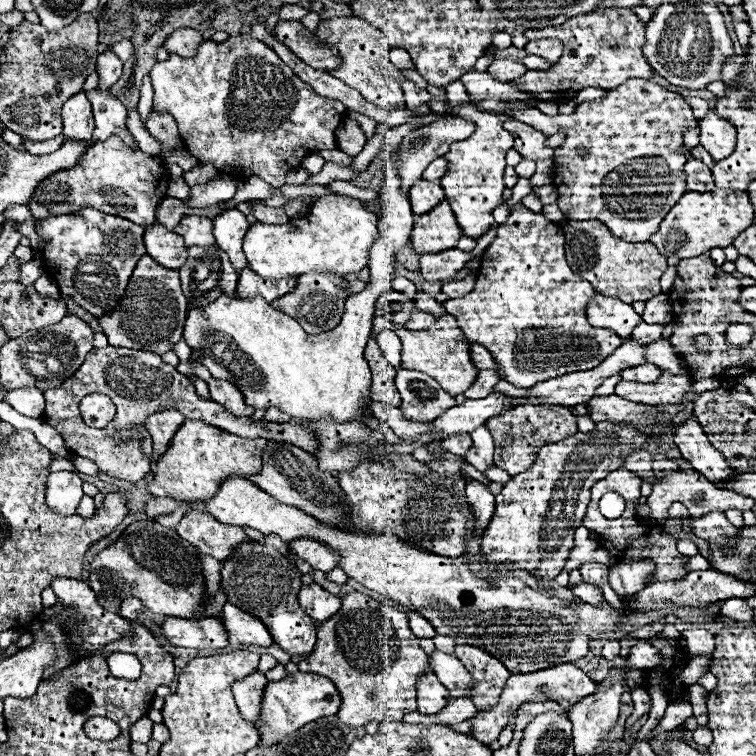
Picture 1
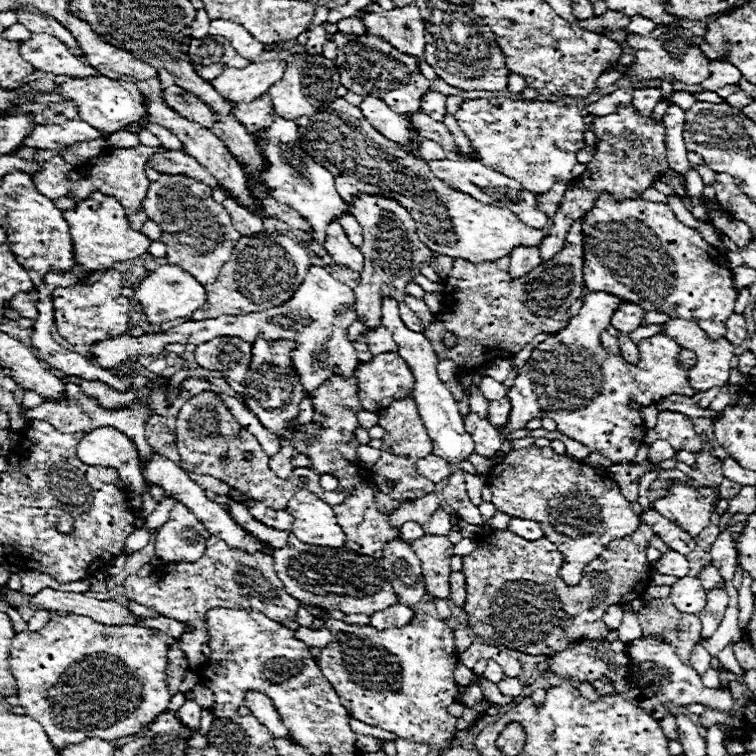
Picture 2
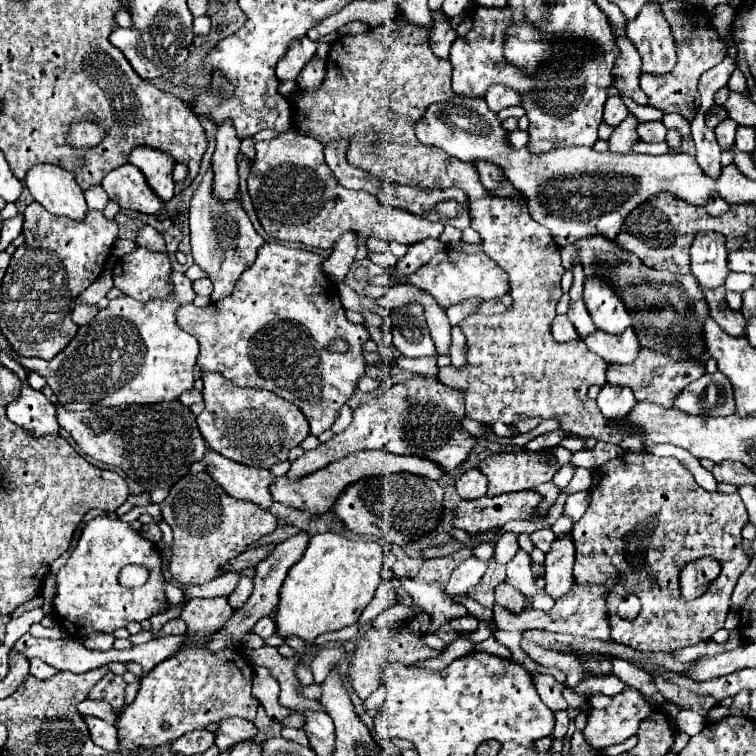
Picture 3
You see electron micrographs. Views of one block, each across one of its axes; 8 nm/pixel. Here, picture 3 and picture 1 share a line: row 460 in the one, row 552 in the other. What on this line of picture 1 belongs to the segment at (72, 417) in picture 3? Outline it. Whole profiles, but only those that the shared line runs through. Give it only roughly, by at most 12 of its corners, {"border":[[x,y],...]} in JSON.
{"border":[[154,520],[90,562],[90,588],[198,618],[198,550]]}

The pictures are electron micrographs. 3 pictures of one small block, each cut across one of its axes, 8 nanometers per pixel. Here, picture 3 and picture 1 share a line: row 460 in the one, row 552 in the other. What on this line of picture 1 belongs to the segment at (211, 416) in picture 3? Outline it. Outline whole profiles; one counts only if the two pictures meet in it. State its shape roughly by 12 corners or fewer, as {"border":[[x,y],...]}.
{"border":[[242,544],[222,564],[228,602],[290,656],[314,650],[288,544]]}

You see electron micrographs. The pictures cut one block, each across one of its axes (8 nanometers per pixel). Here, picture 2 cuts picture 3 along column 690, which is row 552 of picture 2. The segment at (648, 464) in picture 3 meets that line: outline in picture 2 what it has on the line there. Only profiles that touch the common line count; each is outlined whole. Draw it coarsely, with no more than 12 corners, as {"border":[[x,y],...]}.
{"border":[[654,532],[612,540],[578,586],[548,538],[464,556],[474,634],[524,654],[604,640],[650,584]]}

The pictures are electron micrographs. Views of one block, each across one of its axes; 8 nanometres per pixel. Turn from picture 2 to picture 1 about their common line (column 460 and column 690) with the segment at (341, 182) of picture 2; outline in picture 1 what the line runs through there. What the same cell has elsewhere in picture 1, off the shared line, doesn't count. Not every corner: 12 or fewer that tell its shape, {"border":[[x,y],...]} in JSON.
{"border":[[686,192],[650,242],[692,258],[752,224],[746,192]]}

